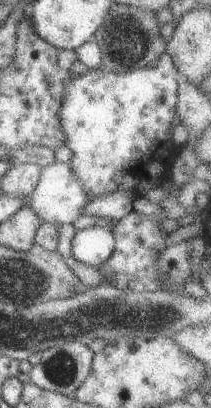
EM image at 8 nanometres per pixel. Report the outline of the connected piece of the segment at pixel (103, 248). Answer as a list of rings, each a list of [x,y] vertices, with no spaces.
[[[89,226],[76,230],[70,242],[72,257],[81,264],[99,266],[105,262],[114,249],[111,229],[103,226]]]

